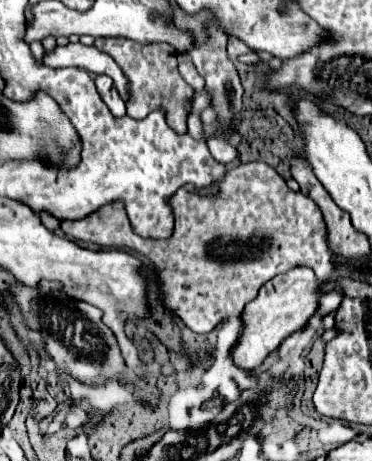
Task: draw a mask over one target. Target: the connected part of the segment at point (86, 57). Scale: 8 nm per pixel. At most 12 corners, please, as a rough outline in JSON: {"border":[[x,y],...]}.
{"border":[[56,46],[42,64],[76,66],[106,74],[128,100],[128,80],[118,64],[94,46]]}

